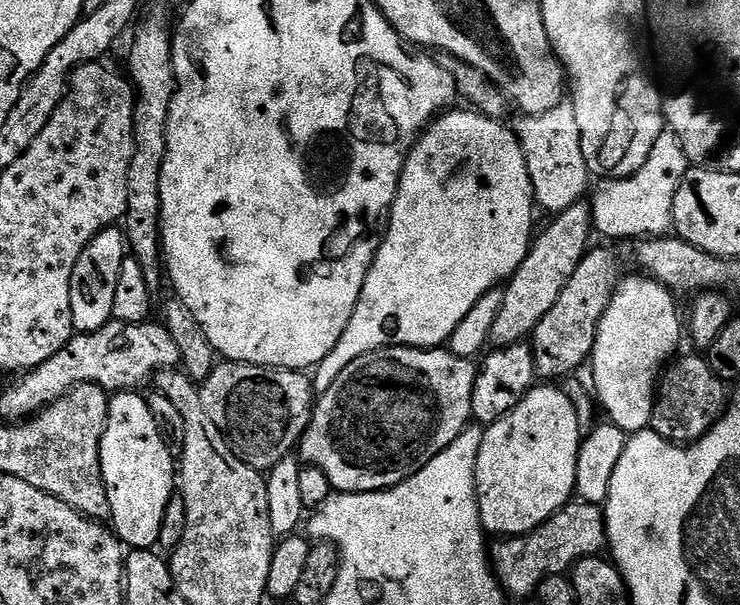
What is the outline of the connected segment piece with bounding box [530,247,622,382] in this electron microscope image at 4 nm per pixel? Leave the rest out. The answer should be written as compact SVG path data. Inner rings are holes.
M593 247L582 262L578 262L578 270L574 270L570 282L566 282L566 290L562 290L558 302L554 302L546 318L538 322L530 337L536 374L541 381L560 382L563 376L578 371L591 361L602 314L606 314L606 306L610 306L612 292L621 276L620 264L608 248Z

